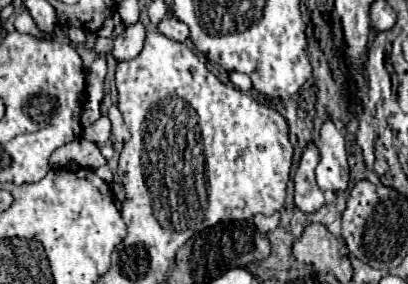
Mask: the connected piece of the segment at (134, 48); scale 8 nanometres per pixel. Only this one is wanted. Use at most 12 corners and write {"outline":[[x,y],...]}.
{"outline":[[136,22],[114,40],[110,54],[128,62],[144,46],[144,26]]}

